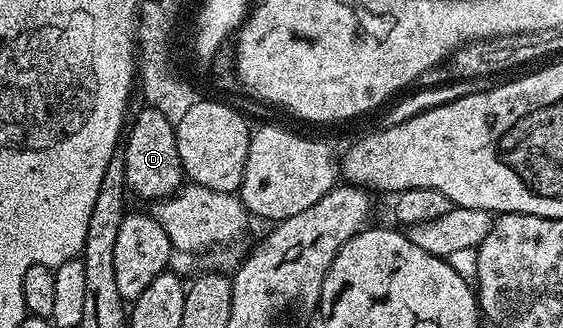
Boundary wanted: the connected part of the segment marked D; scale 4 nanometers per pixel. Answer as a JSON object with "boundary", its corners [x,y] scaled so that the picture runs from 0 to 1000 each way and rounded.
{"boundary":[[[263,326],[250,332],[240,372],[238,357],[231,372],[215,476],[222,497],[227,579],[238,598],[242,588],[243,598],[256,601],[263,619],[274,619],[316,588],[327,561],[329,530],[321,509],[321,473],[314,473],[309,378],[293,363],[293,351],[286,351],[284,338]]]}

